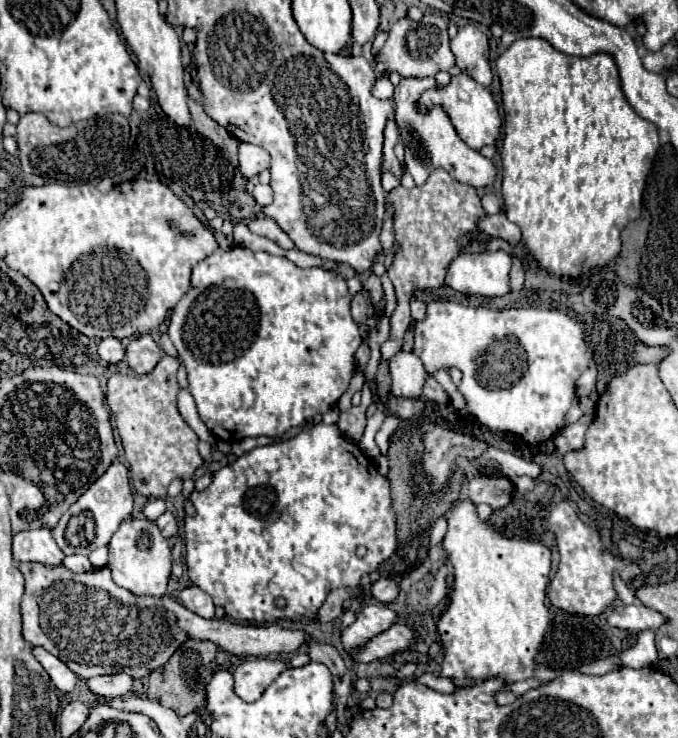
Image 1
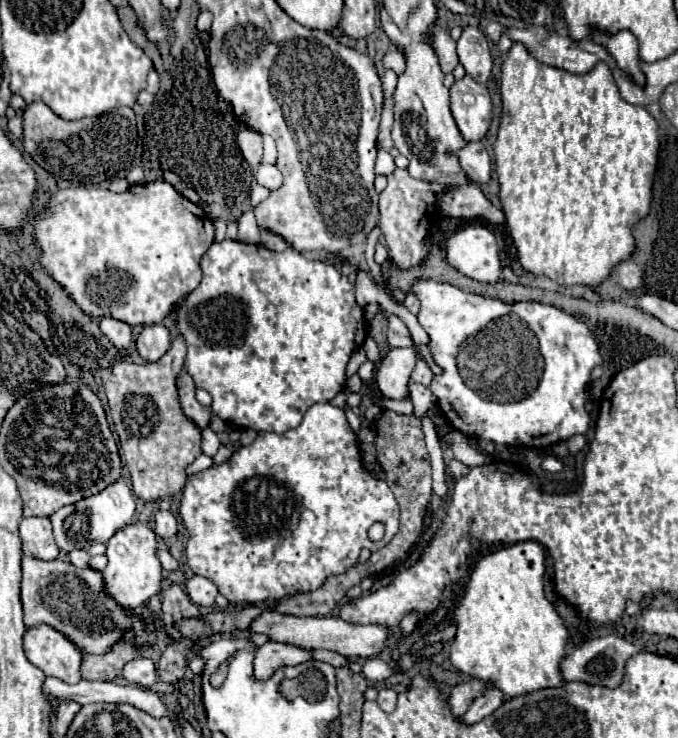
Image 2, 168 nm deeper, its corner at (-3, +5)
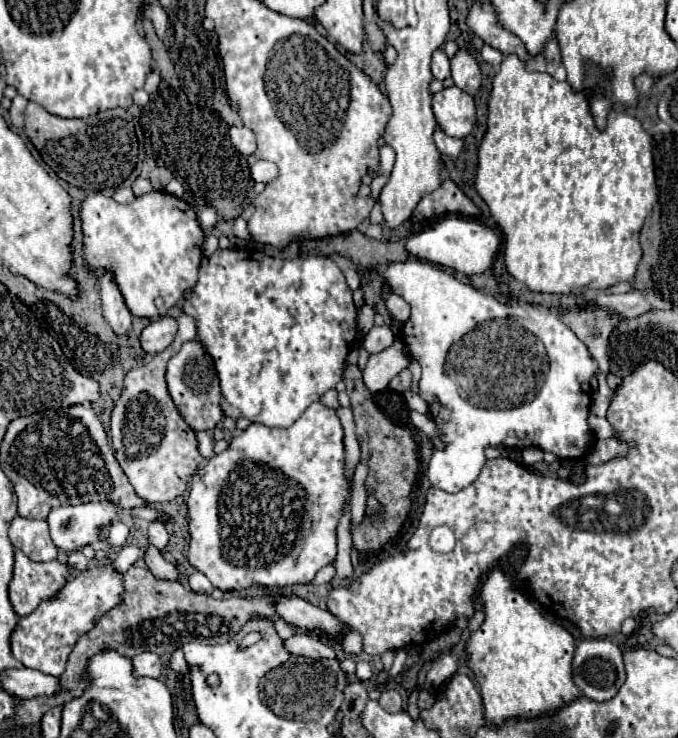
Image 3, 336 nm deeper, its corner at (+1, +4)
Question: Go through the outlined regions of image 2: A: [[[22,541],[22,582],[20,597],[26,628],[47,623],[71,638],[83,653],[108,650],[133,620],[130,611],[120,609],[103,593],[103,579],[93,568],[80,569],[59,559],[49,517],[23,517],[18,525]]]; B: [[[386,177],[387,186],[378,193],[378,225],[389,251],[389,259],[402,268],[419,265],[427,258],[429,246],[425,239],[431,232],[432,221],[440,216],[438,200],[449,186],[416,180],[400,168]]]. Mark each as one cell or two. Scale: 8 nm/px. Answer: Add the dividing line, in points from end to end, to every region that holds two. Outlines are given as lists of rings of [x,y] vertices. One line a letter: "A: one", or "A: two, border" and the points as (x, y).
A: two, border (23, 555), (26, 554), (43, 560), (58, 557)
B: one

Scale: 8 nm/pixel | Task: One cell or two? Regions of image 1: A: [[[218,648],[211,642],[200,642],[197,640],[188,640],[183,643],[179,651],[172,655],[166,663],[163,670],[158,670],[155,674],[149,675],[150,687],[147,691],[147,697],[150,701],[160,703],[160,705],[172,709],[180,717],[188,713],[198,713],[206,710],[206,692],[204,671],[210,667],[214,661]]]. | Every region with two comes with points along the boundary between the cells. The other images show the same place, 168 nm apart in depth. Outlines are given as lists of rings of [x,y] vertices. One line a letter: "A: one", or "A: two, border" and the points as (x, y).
A: one

